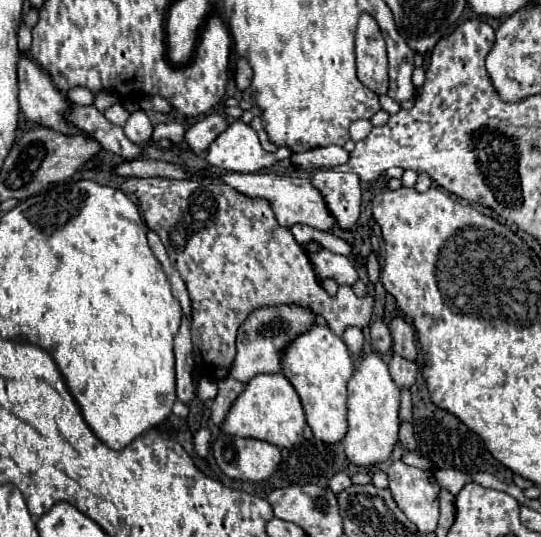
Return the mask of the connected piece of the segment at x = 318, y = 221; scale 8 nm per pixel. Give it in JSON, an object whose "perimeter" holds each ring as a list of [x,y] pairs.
{"perimeter":[[[222,173],[222,175],[208,175],[208,177],[230,185],[232,189],[236,189],[238,193],[250,199],[268,201],[276,215],[276,221],[282,227],[292,227],[296,223],[302,223],[320,231],[328,231],[330,227],[334,227],[334,219],[332,215],[328,215],[320,191],[312,187],[308,177],[288,177],[288,175],[274,175],[274,173]]]}

